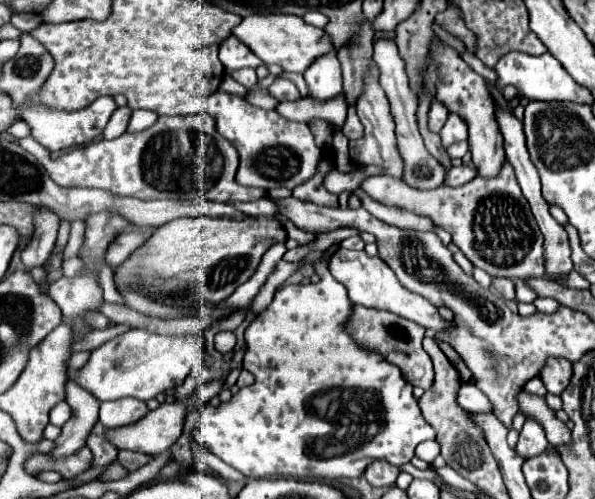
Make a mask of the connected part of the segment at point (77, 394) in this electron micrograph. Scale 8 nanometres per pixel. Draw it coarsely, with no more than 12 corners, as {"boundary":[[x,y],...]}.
{"boundary":[[65,384],[73,414],[55,440],[53,456],[83,448],[99,416],[99,402],[75,384]]}

